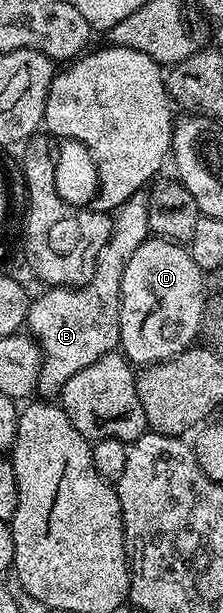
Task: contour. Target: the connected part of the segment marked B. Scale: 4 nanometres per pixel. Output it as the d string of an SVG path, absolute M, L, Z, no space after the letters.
M145 192L133 193L128 201L125 201L113 214L114 226L110 232L110 238L104 247L100 247L100 255L96 259L96 267L92 279L87 285L77 287L50 287L39 297L30 302L30 309L26 313L25 328L29 336L40 343L42 350L42 366L38 376L37 392L43 398L50 399L61 394L64 383L76 375L76 371L84 371L84 367L96 363L104 355L115 352L120 345L120 303L122 302L122 276L128 259L132 259L132 251L140 247L147 237L151 236L148 223L148 200Z

